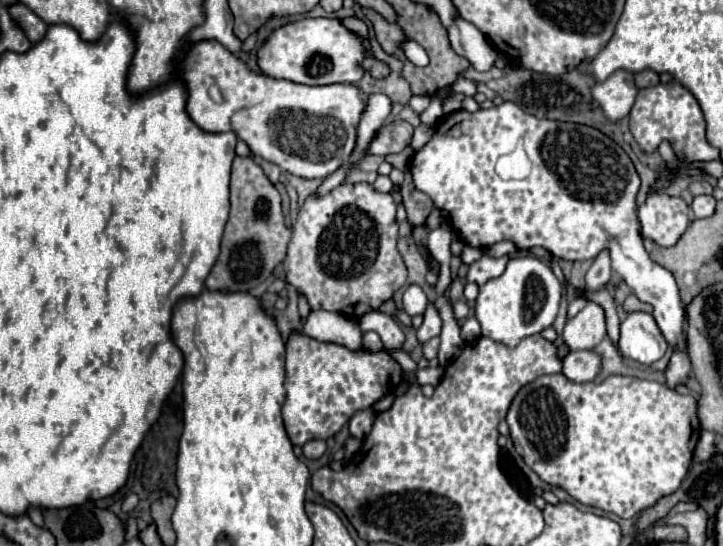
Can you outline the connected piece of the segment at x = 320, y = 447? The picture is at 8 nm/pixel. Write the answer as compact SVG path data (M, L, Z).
M309 440L309 442L303 446L305 458L321 458L325 450L327 450L325 440Z

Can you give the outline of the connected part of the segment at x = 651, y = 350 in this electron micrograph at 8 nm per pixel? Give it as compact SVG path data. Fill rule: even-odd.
M631 312L621 322L619 350L627 360L639 364L651 364L667 352L667 342L655 324L655 318L647 312Z

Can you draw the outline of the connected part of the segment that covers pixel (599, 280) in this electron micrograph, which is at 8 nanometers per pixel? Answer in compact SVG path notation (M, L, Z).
M605 248L593 260L593 264L591 264L591 268L589 268L587 276L585 276L585 280L587 280L585 290L603 290L609 284L611 278L613 278L613 274L611 274L611 258L609 258L609 252Z

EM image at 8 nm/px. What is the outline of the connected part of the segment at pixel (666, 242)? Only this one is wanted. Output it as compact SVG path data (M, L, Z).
M653 194L637 210L641 234L661 246L673 246L689 224L689 206L683 198Z

